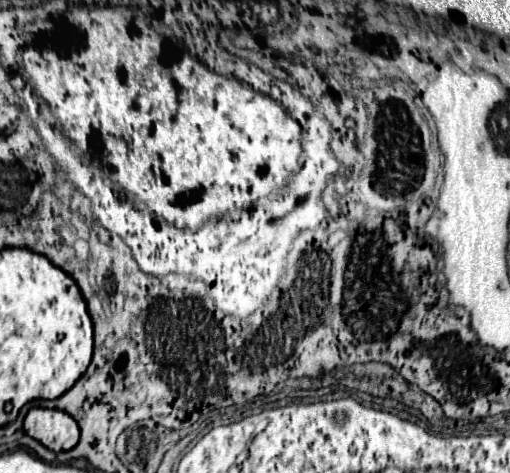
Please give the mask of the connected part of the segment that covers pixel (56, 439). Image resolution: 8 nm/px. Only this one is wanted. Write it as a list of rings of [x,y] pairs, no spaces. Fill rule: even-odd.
[[[32,408],[26,414],[24,430],[28,436],[54,452],[72,450],[80,440],[80,428],[76,420],[62,410]]]

